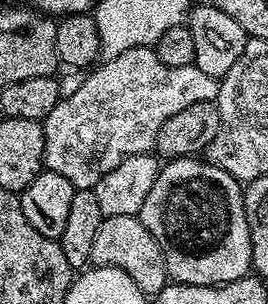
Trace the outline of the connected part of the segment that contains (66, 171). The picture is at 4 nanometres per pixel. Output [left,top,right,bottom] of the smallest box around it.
[42,46,220,190]

